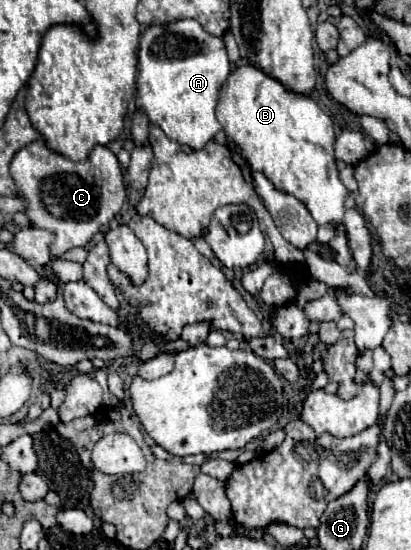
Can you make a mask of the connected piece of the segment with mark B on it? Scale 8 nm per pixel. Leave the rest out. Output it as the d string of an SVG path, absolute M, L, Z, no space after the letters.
M242 59L238 71L232 73L222 87L216 115L224 125L228 139L240 145L242 157L252 171L264 173L278 191L302 201L318 225L332 223L336 229L346 229L348 249L356 263L356 271L370 277L372 237L364 215L356 207L348 209L344 205L348 189L338 177L332 119L316 105L316 101L306 95L290 93L280 81L264 75Z

